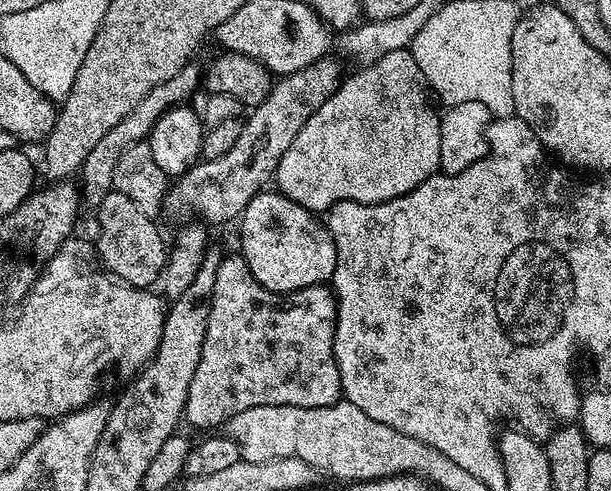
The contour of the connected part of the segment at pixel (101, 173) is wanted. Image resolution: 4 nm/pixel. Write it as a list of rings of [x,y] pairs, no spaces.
[[[194,61],[184,64],[180,73],[176,73],[176,77],[168,77],[168,81],[156,85],[156,89],[152,89],[152,93],[148,93],[144,101],[140,101],[136,109],[132,109],[132,113],[128,113],[128,117],[122,118],[117,125],[112,125],[112,129],[108,129],[108,133],[100,137],[100,142],[90,150],[88,157],[82,162],[80,195],[85,206],[87,203],[90,209],[96,209],[100,205],[102,198],[113,188],[116,161],[120,161],[120,157],[128,149],[132,149],[132,145],[149,140],[150,130],[169,107],[186,105],[191,102],[190,98],[193,97],[194,90],[200,87],[204,79],[203,68],[201,66],[198,68],[196,64],[197,62]]]

